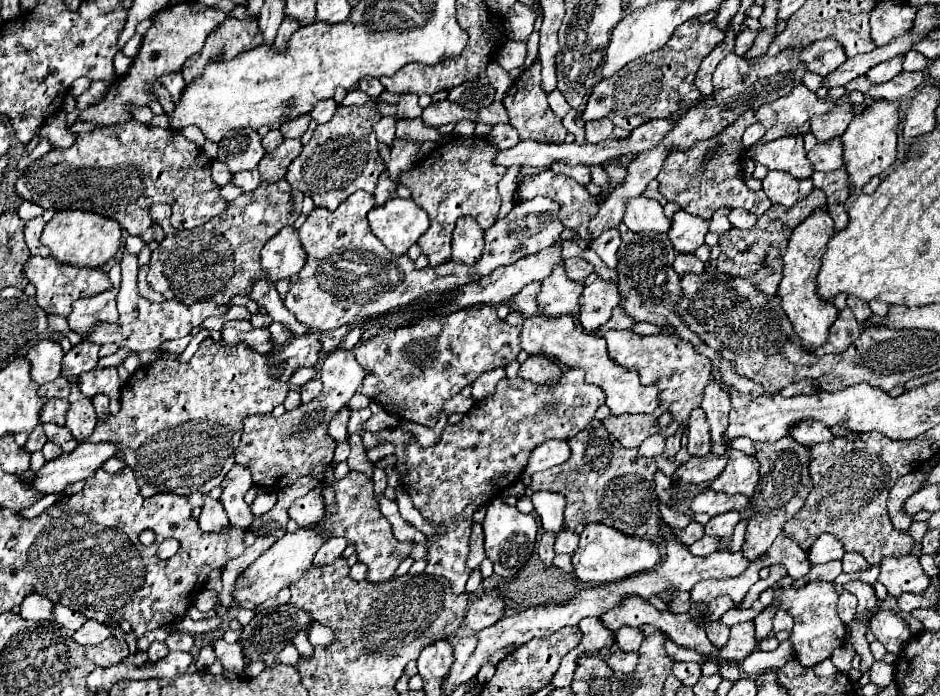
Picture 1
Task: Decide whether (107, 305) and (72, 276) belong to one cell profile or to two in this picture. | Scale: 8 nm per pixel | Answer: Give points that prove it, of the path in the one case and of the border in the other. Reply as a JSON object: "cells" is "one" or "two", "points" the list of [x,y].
{"cells":"two","points":[[67,318],[71,314],[75,301],[89,298],[111,289],[112,283],[108,273]]}

